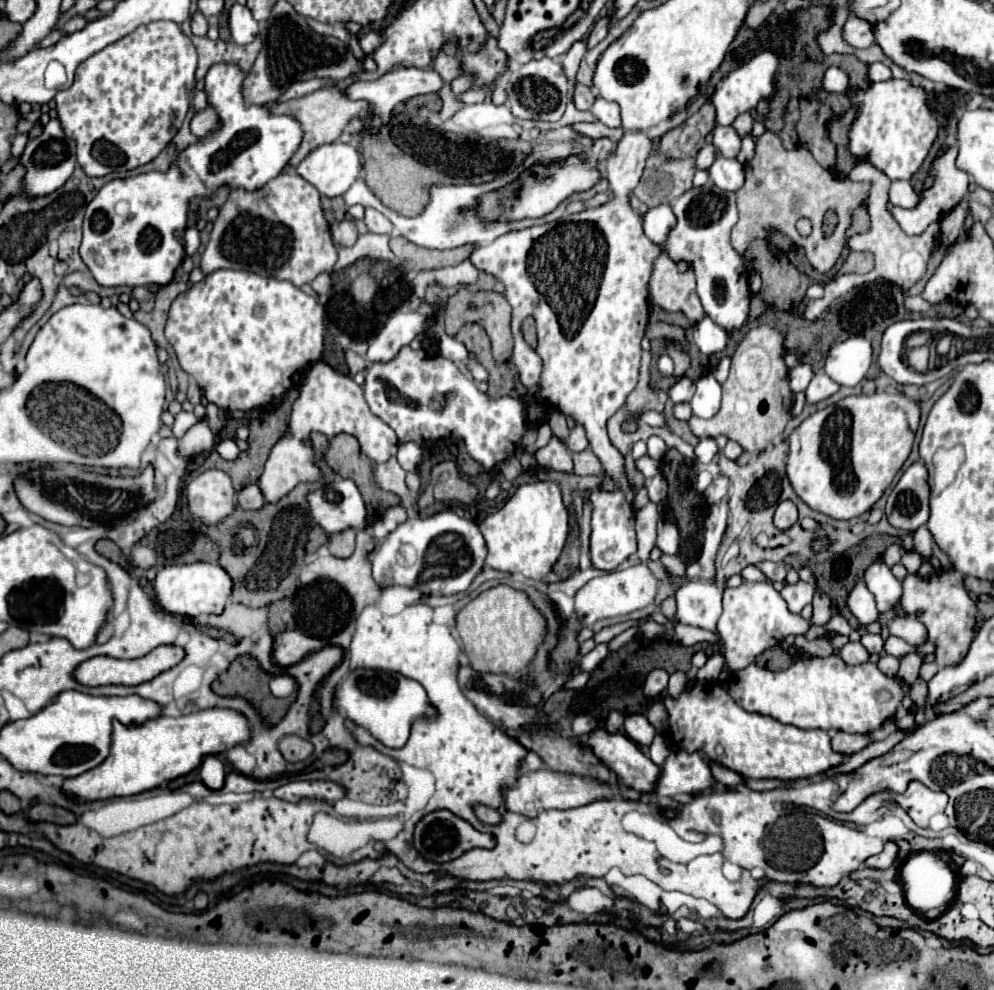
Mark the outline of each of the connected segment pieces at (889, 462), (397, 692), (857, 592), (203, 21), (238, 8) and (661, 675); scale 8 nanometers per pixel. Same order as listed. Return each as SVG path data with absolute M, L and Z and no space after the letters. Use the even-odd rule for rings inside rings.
M857 394L839 400L833 406L817 410L805 418L789 436L787 478L795 494L813 510L837 520L849 520L865 514L893 482L903 462L911 454L915 432L919 428L919 406L903 394Z
M355 668L341 678L333 692L333 710L343 712L349 720L369 730L371 736L389 748L405 746L415 720L437 716L437 708L427 700L427 692L419 682L399 672L373 668Z
M859 580L859 582L855 584L855 588L853 588L851 594L849 594L847 604L849 604L853 616L859 620L859 624L867 626L867 624L877 622L879 612L877 612L877 606L875 606L875 598L873 598L873 594L867 590L865 582Z
M199 10L191 16L191 28L193 28L195 36L205 36L207 34L207 18Z
M233 4L229 10L229 28L237 44L251 44L259 34L259 24L251 16L251 10L241 4Z
M661 668L651 670L647 680L645 680L645 686L643 686L645 696L649 696L649 698L659 696L667 688L667 682L669 682L669 672L667 670L661 670Z

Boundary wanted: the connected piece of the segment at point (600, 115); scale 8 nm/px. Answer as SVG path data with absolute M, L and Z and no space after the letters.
M601 96L595 98L595 104L591 108L591 114L603 122L609 128L619 128L621 126L621 116L619 116L619 106L613 102L605 102Z

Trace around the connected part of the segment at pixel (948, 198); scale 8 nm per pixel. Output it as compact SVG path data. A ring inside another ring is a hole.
M951 146L951 148L947 148L941 156L937 156L937 158L933 160L929 174L935 178L935 182L933 182L931 188L927 188L927 190L921 192L919 204L917 204L915 208L911 208L911 210L897 208L897 206L891 208L893 218L899 222L899 226L903 228L905 234L909 234L909 236L921 234L929 224L933 224L933 222L941 220L943 216L947 216L947 214L967 196L967 182L969 182L969 178L967 178L967 172L963 172L963 170L959 170L959 168L955 166L955 158L957 158L957 148Z

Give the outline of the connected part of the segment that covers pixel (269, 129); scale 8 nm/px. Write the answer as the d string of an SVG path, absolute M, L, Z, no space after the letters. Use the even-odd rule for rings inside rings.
M217 64L209 70L209 74L205 76L205 92L209 96L209 104L217 110L219 114L219 122L221 122L221 128L205 138L201 138L197 144L185 148L177 162L167 170L167 172L145 172L145 174L137 174L137 176L131 176L131 178L115 178L111 182L107 182L99 194L89 202L87 206L87 212L85 212L85 220L83 220L83 242L81 242L81 258L83 262L87 264L87 268L91 270L91 274L95 276L95 280L101 284L101 286L143 286L143 284L159 284L159 286L165 286L173 280L173 274L177 270L177 266L183 262L183 256L185 256L185 250L183 250L183 234L185 234L185 228L187 228L187 208L189 208L189 202L193 196L211 196L221 184L229 184L231 188L245 188L245 190L257 190L261 186L265 186L271 178L279 176L283 166L287 164L287 160L293 156L293 152L297 150L299 142L301 142L301 126L295 118L289 118L289 116L273 116L269 114L269 110L265 106L245 106L243 102L243 96L241 96L241 84L243 84L243 78L245 78L245 72L241 72L237 66L233 64Z

